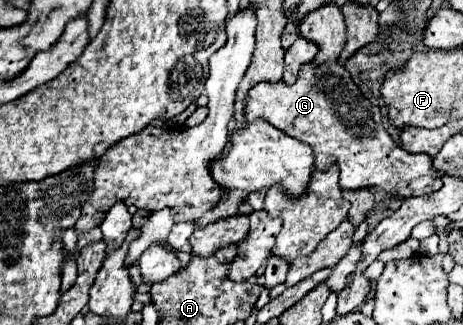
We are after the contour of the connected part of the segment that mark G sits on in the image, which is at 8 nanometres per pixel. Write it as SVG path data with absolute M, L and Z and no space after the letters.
M309 61L301 65L295 85L287 85L285 81L255 85L249 97L245 97L245 119L265 119L289 137L311 145L315 155L313 165L319 171L337 163L343 189L375 187L389 195L415 197L441 187L441 173L433 167L431 157L425 153L407 153L391 139L381 125L381 109L361 95L347 67L339 61L329 65L315 65L315 61Z

